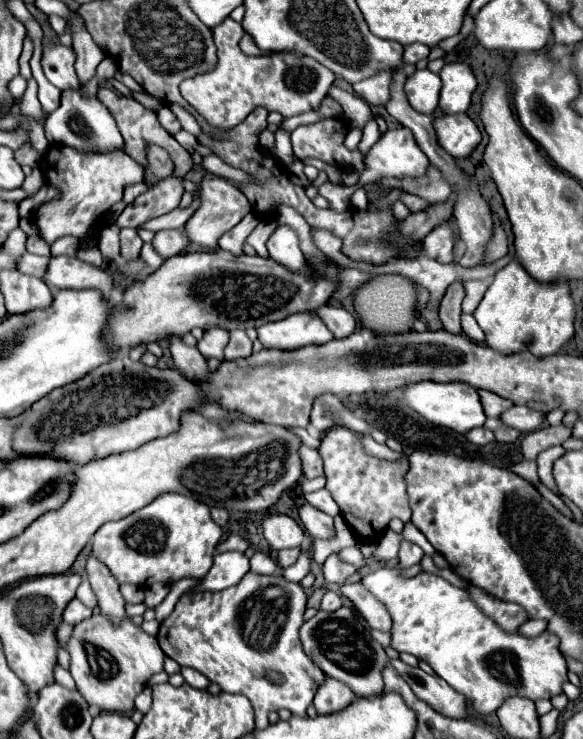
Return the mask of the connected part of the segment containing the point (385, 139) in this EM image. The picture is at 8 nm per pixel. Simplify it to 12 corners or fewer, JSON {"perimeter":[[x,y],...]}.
{"perimeter":[[404,126],[380,136],[358,186],[424,176],[430,162]]}

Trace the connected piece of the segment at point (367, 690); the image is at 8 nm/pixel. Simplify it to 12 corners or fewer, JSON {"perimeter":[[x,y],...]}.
{"perimeter":[[352,608],[318,614],[300,640],[356,696],[382,692],[388,656]]}

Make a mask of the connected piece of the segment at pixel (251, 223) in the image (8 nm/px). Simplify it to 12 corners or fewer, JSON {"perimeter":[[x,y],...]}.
{"perimeter":[[254,212],[244,216],[218,242],[232,254],[244,254],[244,242],[260,218]]}

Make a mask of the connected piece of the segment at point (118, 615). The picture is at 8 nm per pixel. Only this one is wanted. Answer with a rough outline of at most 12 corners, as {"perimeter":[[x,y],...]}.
{"perimeter":[[88,558],[88,580],[100,614],[116,626],[126,620],[118,582],[96,558]]}

